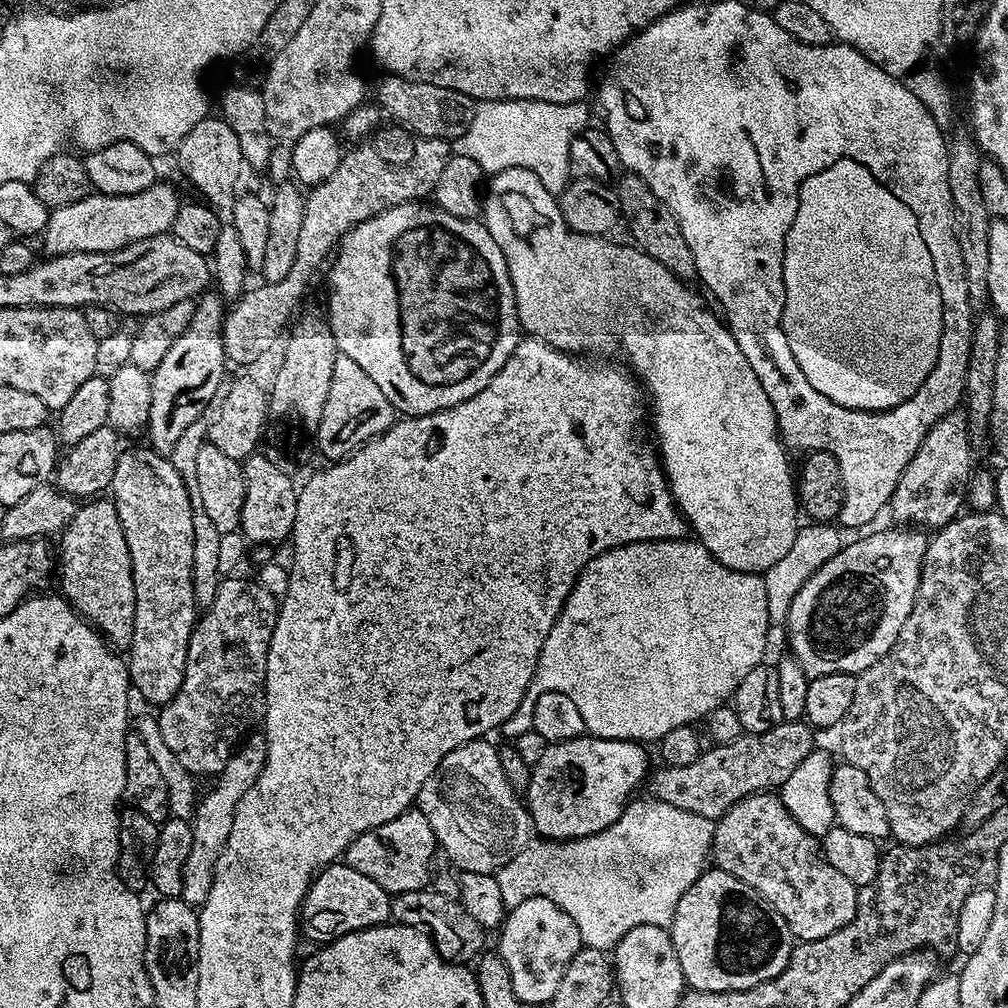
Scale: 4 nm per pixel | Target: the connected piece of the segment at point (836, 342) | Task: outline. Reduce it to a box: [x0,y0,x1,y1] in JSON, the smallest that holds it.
[782,156,942,412]

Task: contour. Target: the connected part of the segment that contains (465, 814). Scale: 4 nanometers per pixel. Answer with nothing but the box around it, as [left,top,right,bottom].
[416,739,530,874]

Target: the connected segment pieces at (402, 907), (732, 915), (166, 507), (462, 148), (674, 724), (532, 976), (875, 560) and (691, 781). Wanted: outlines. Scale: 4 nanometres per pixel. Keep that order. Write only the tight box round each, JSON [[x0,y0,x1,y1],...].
[[392,890,486,965],[670,870,794,992],[110,446,198,706],[454,100,589,194],[516,538,770,742],[498,896,582,1006],[786,526,929,677],[651,722,814,822]]

